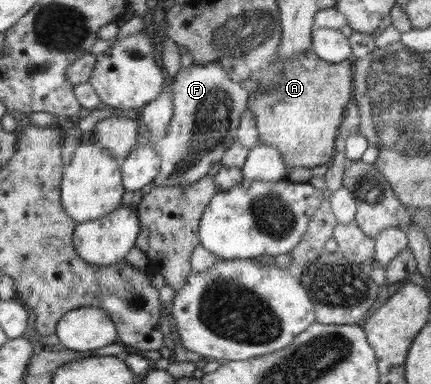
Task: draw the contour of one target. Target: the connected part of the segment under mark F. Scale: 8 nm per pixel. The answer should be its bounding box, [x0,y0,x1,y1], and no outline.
[151,64,250,187]

